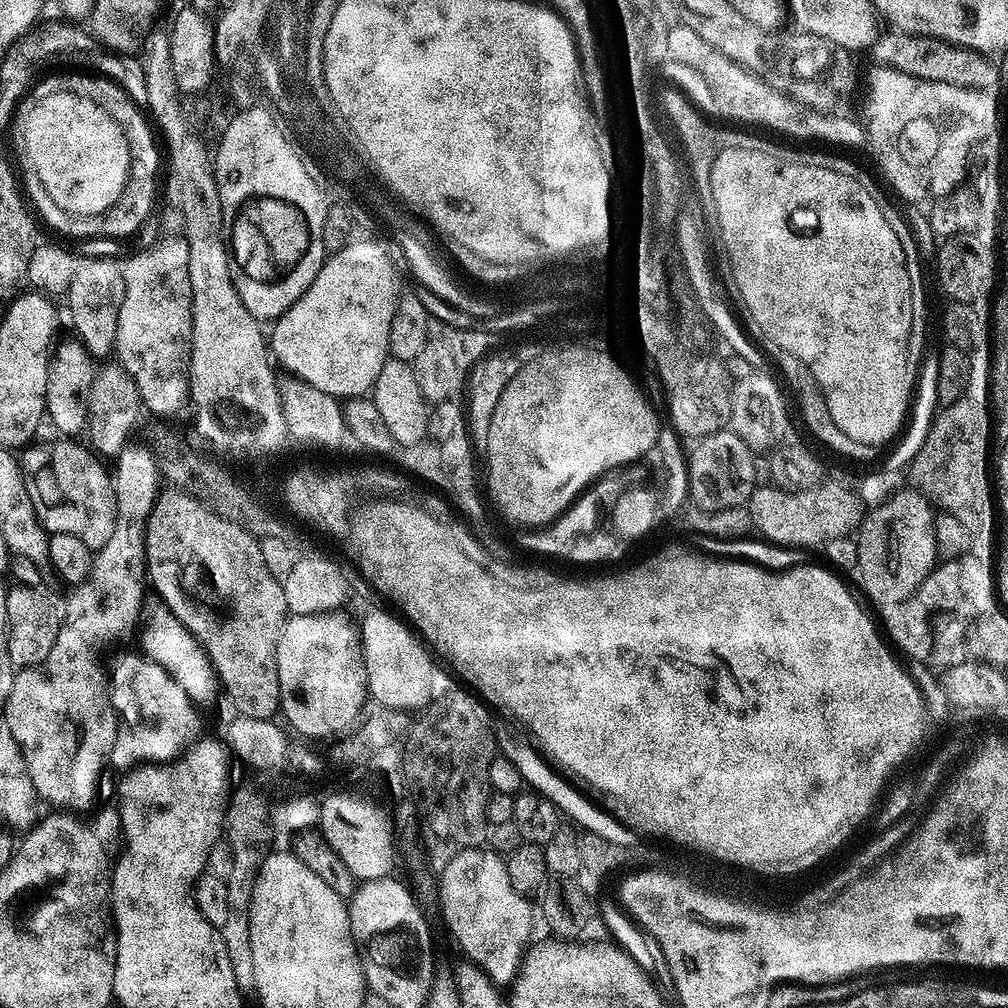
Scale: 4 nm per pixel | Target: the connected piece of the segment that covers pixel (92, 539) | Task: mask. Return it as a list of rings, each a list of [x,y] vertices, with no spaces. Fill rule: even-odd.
[[[56,438],[53,444],[33,443],[19,453],[20,469],[34,502],[36,517],[49,534],[70,534],[82,538],[90,549],[98,549],[110,538],[116,522],[113,477],[103,468],[101,457],[72,438]]]

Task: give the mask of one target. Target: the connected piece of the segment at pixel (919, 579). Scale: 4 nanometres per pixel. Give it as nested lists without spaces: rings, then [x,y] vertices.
[[[908,493],[897,496],[884,508],[871,509],[868,516],[863,545],[858,546],[856,559],[860,584],[865,594],[879,606],[901,604],[922,586],[938,563],[933,505]]]

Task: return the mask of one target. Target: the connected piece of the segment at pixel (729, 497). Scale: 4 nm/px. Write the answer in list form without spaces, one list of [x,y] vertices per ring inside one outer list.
[[[730,430],[701,436],[695,441],[695,444],[696,449],[693,452],[691,449],[690,455],[687,457],[688,491],[691,503],[701,504],[708,512],[726,510],[730,506],[747,505],[749,498],[752,497],[752,492],[758,486],[756,464],[752,461],[754,450],[750,446],[746,446],[746,442],[742,442],[742,438],[738,438],[738,434],[734,434]]]

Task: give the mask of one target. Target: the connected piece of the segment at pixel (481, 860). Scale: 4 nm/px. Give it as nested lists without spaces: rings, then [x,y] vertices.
[[[491,847],[467,848],[462,854],[456,854],[450,866],[438,874],[439,907],[444,915],[448,932],[456,939],[456,944],[465,952],[467,959],[485,973],[497,986],[511,985],[521,974],[521,965],[530,948],[528,939],[532,936],[532,918],[534,910],[526,908],[523,892],[514,890],[505,857],[493,852]]]

